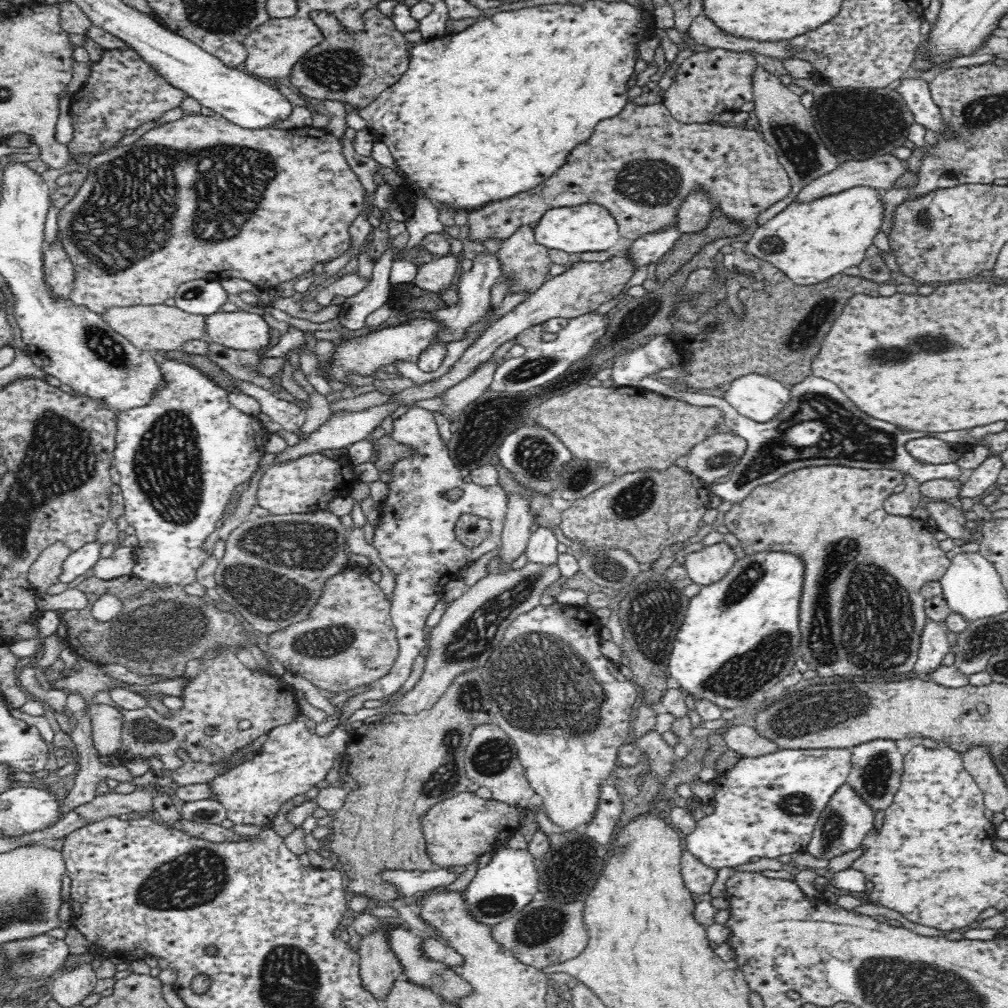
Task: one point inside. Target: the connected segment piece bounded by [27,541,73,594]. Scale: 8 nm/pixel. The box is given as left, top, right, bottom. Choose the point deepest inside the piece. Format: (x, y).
(46, 570)

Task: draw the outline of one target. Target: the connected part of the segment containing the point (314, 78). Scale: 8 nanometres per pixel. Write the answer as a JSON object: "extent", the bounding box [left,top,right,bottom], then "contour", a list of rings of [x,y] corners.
{"extent":[289,8,411,109],"contour":[[[368,8],[364,12],[362,16],[364,32],[347,32],[338,19],[329,12],[312,11],[311,19],[322,29],[324,40],[299,58],[289,77],[290,82],[306,96],[318,98],[318,100],[338,100],[351,108],[362,109],[374,102],[383,90],[398,82],[409,67],[411,44],[405,38],[404,33],[396,28],[394,21],[377,8]]]}

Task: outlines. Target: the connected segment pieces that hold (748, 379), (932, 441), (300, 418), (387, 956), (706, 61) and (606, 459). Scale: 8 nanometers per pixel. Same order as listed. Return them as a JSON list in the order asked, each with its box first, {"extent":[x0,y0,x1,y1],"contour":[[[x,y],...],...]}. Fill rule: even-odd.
[{"extent":[722,373,790,423],"contour":[[[750,373],[731,382],[722,398],[741,416],[766,423],[790,402],[790,391],[776,379]]]},{"extent":[905,436,964,465],"contour":[[[924,436],[908,441],[905,449],[912,458],[922,463],[941,465],[956,463],[962,456],[964,447],[960,448],[957,444],[951,444],[933,436]]]},{"extent":[236,381,309,439],"contour":[[[246,381],[236,382],[236,390],[258,400],[261,412],[268,415],[272,422],[278,423],[282,429],[293,432],[300,439],[305,439],[309,435],[300,431],[306,419],[306,411],[296,403],[282,400],[271,391]]]},{"extent":[359,916,404,1003],"contour":[[[399,916],[382,918],[382,928],[362,936],[359,941],[359,975],[362,986],[381,1003],[394,988],[394,983],[403,976],[403,966],[385,935],[386,929],[400,924],[404,922]]]},{"extent":[662,48,756,124],"contour":[[[713,48],[694,53],[680,64],[676,79],[662,96],[662,103],[678,122],[684,124],[728,122],[740,112],[742,104],[754,98],[752,74],[756,66],[756,58],[748,52]]]},{"extent":[533,382,722,477],"contour":[[[588,382],[546,399],[533,414],[535,423],[550,429],[574,456],[597,462],[616,477],[638,470],[668,470],[668,466],[675,464],[680,456],[688,455],[696,443],[704,442],[704,438],[713,434],[712,430],[717,430],[721,416],[722,412],[714,406],[700,407],[676,401],[640,386],[592,387]]]}]

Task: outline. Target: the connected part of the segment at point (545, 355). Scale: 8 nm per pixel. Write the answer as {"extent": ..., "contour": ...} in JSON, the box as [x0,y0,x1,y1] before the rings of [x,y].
{"extent":[488,311,610,393],"contour":[[[593,311],[568,319],[568,324],[557,333],[556,338],[548,342],[542,341],[537,328],[527,331],[517,338],[517,343],[524,346],[526,352],[520,357],[509,356],[501,365],[498,365],[488,389],[516,393],[545,385],[557,376],[563,375],[574,363],[592,352],[599,338],[603,337],[609,318],[610,314],[598,314]]]}

